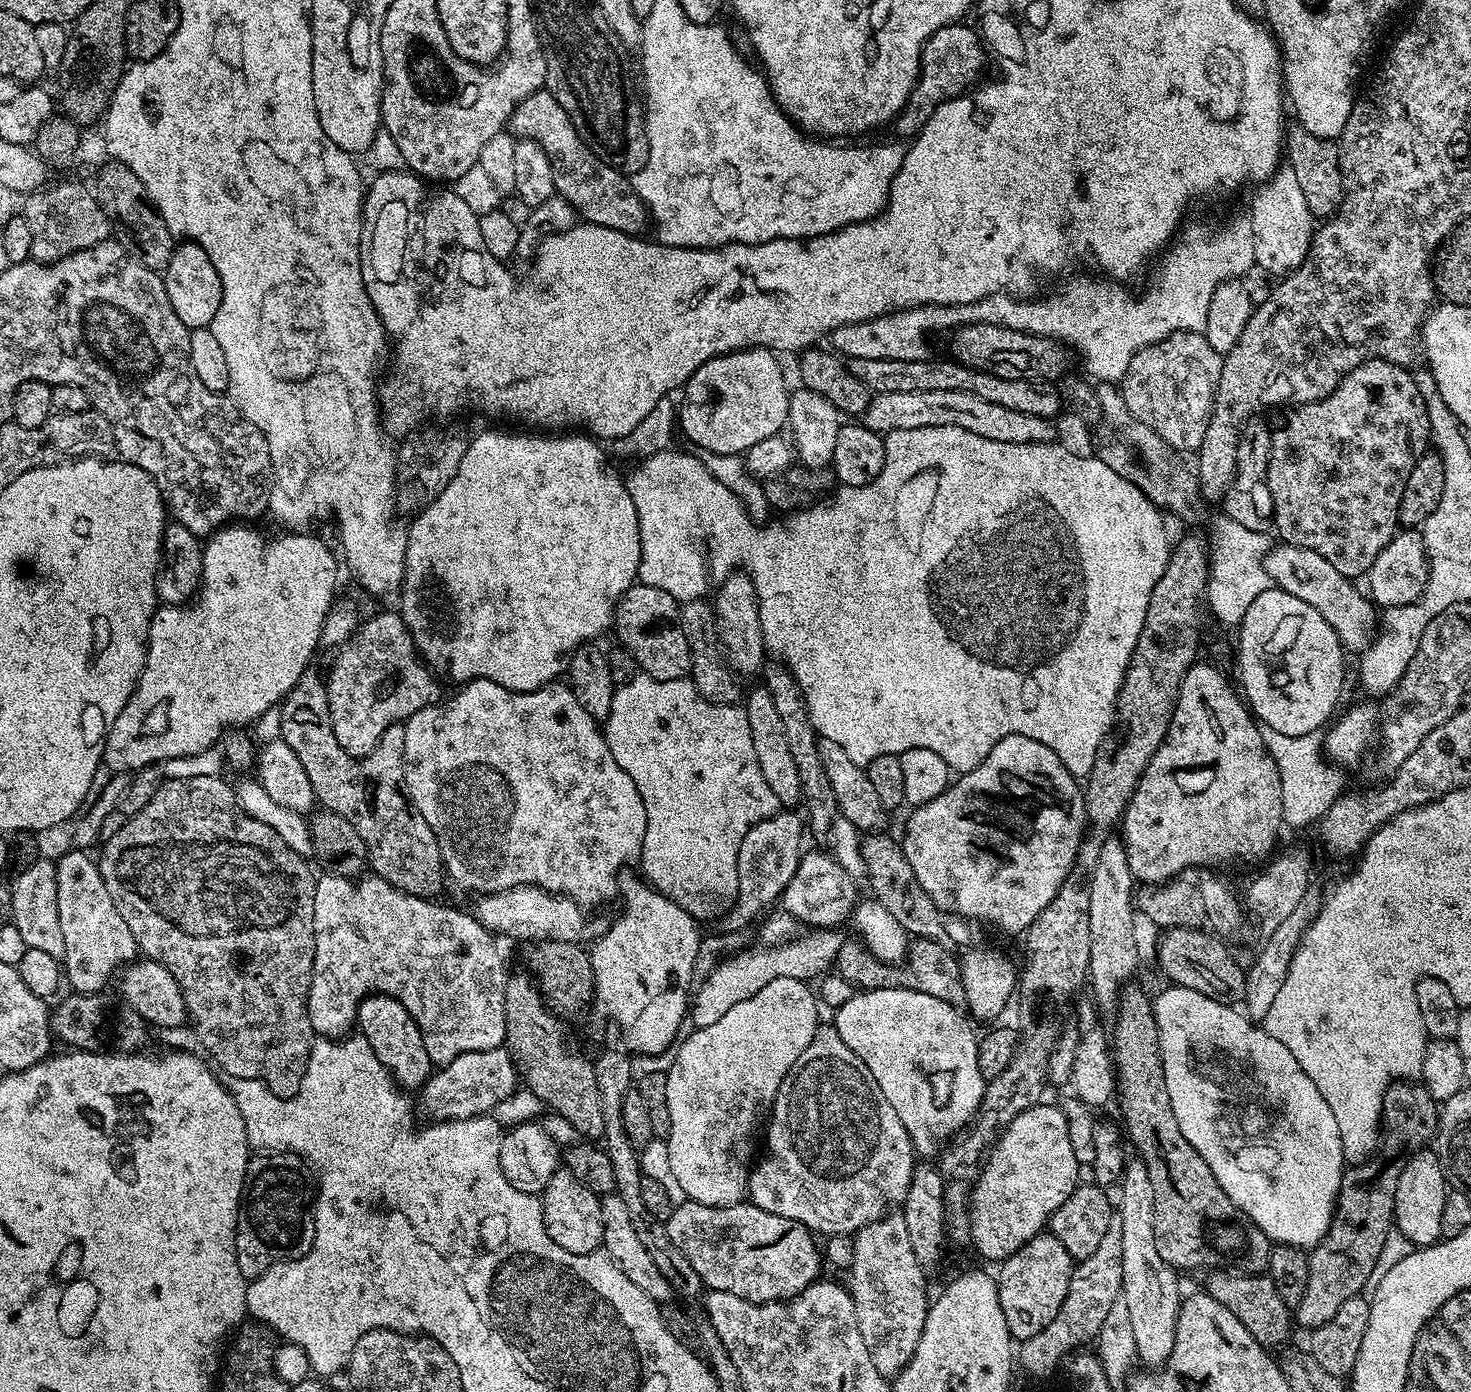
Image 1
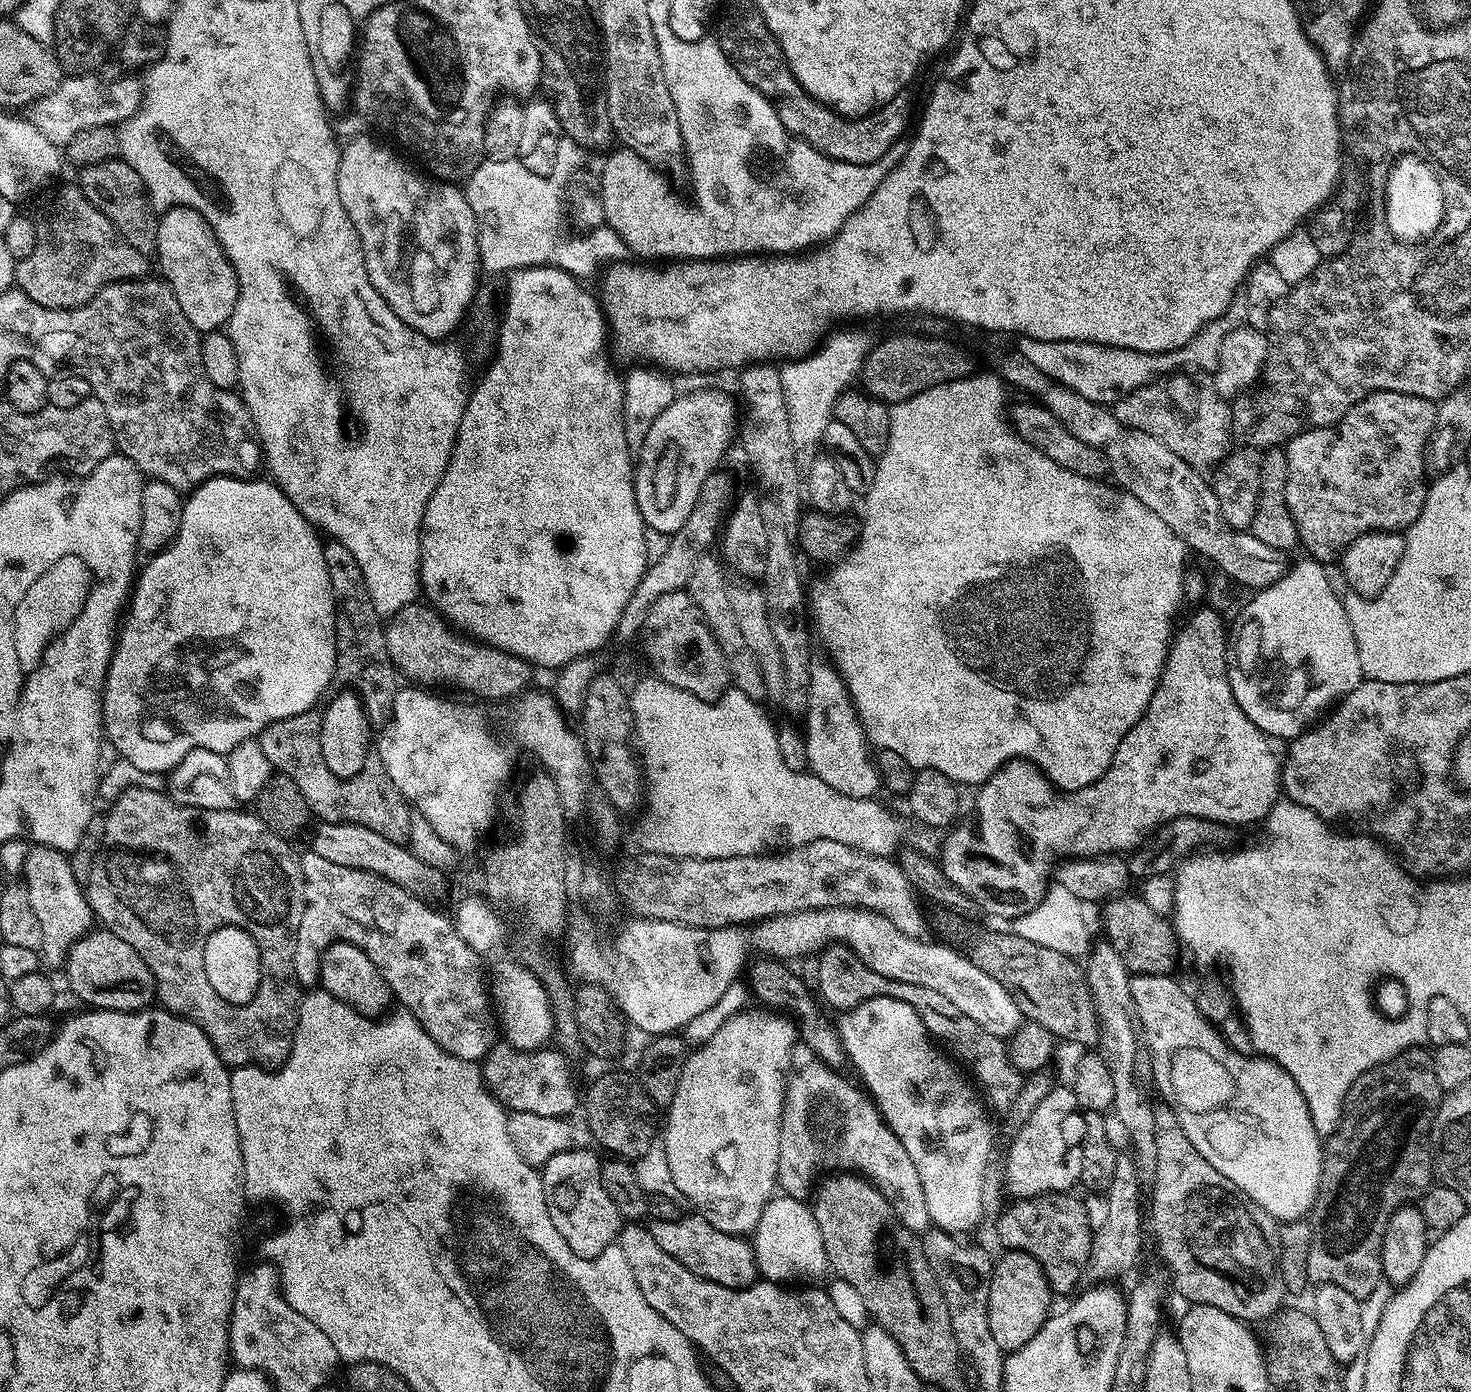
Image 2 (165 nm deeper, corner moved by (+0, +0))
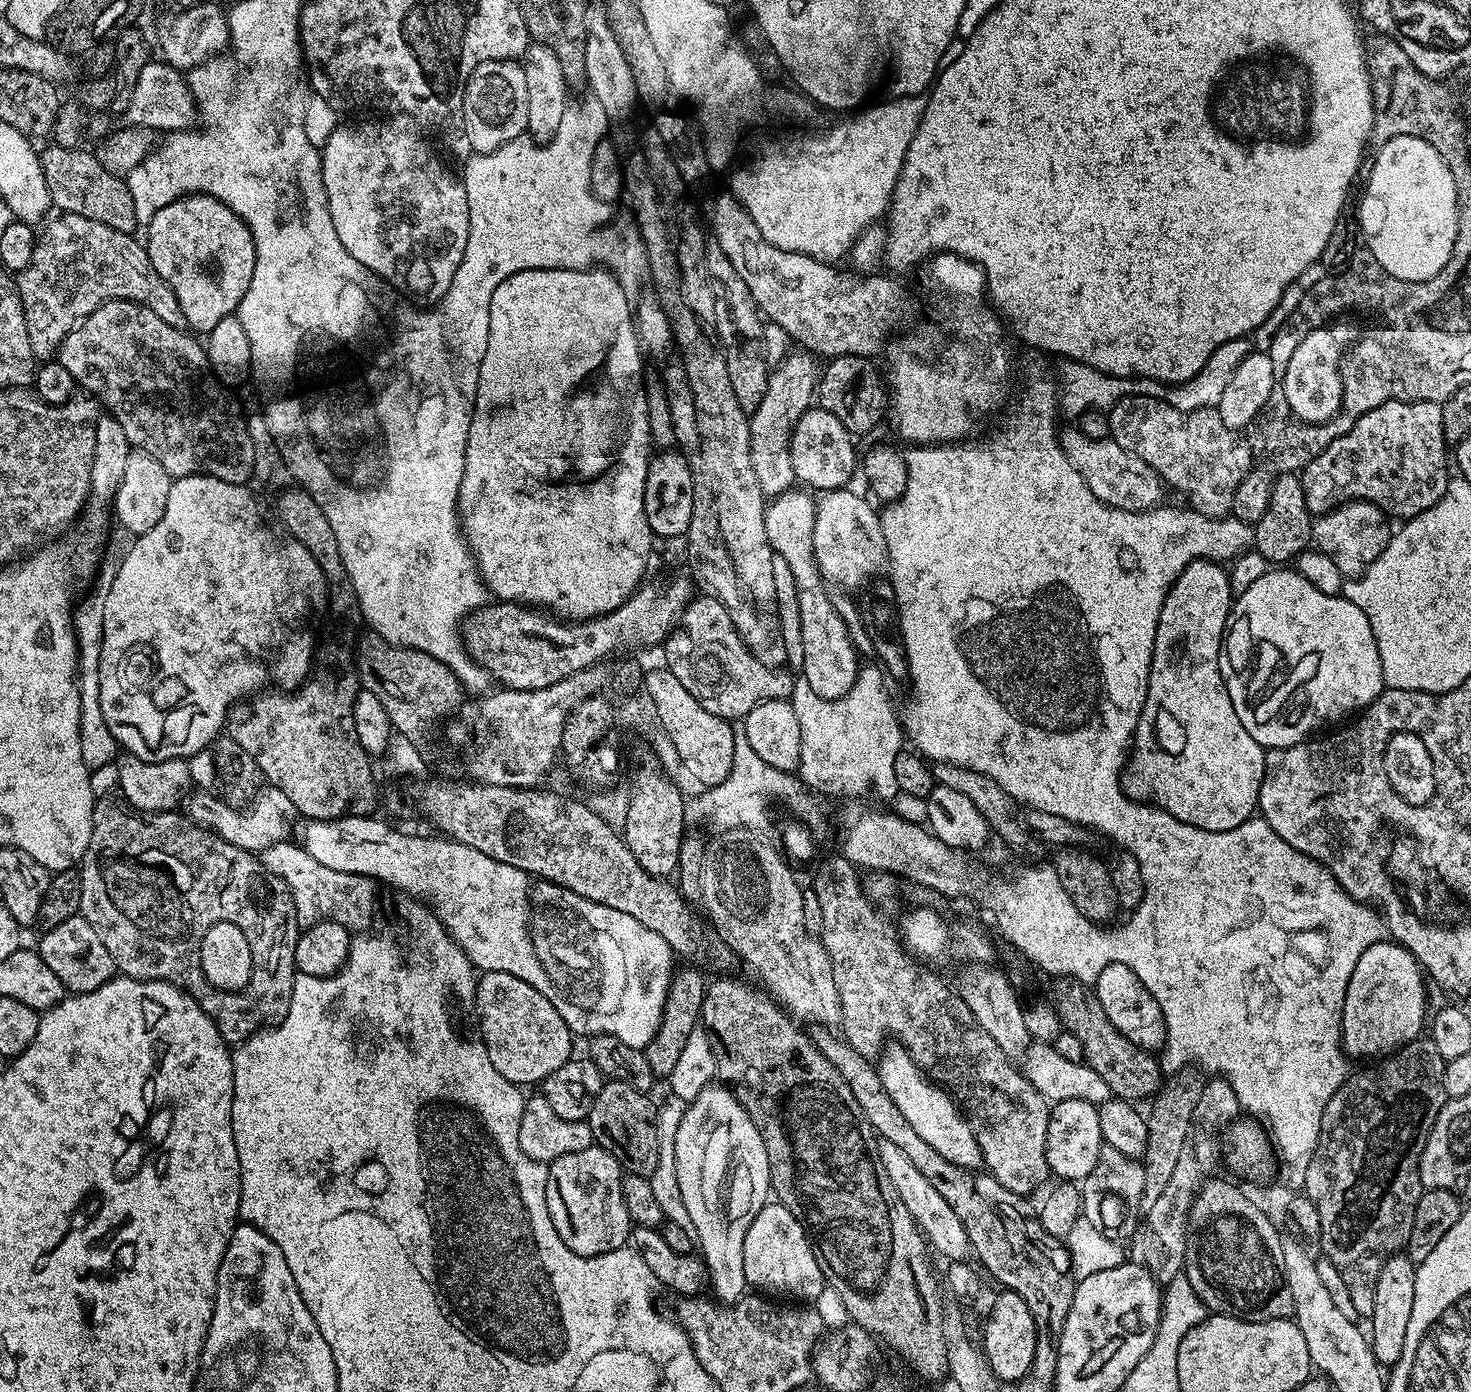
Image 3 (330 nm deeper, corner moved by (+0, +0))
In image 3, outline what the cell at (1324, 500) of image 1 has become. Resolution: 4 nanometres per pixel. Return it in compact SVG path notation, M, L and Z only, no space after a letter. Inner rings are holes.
M1391 400L1356 417L1348 433L1330 442L1299 473L1309 512L1333 512L1350 500L1370 502L1392 518L1430 510L1446 494L1450 479L1450 445L1444 438L1443 413L1435 400Z

